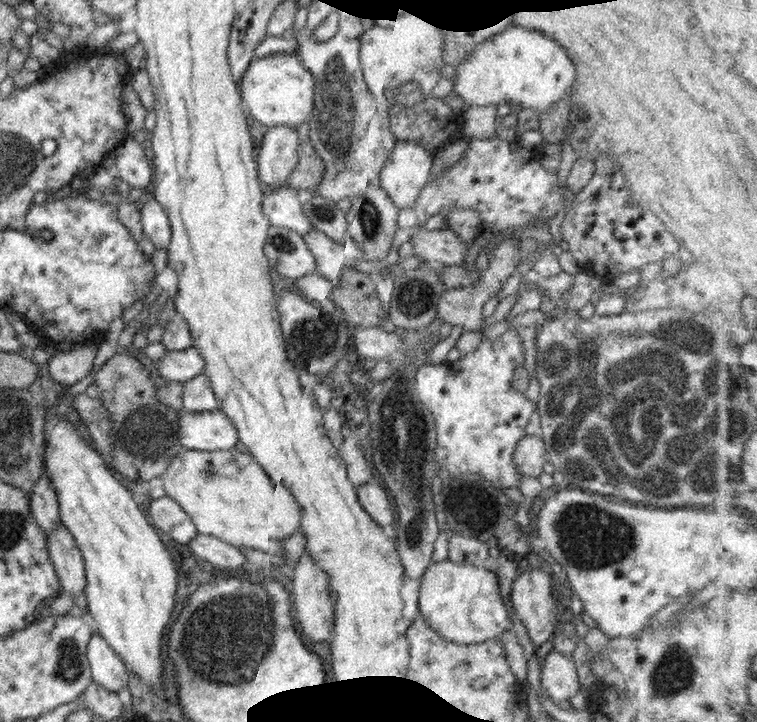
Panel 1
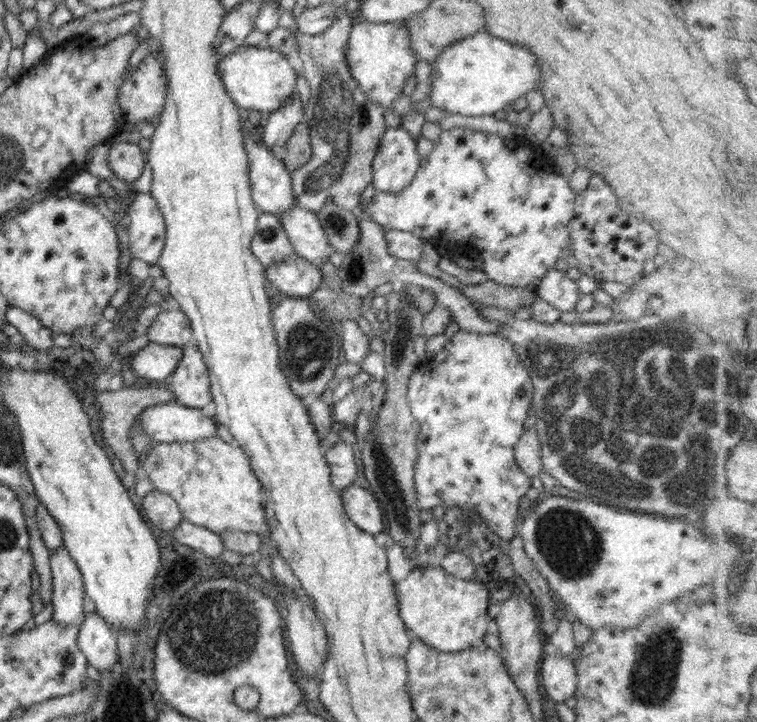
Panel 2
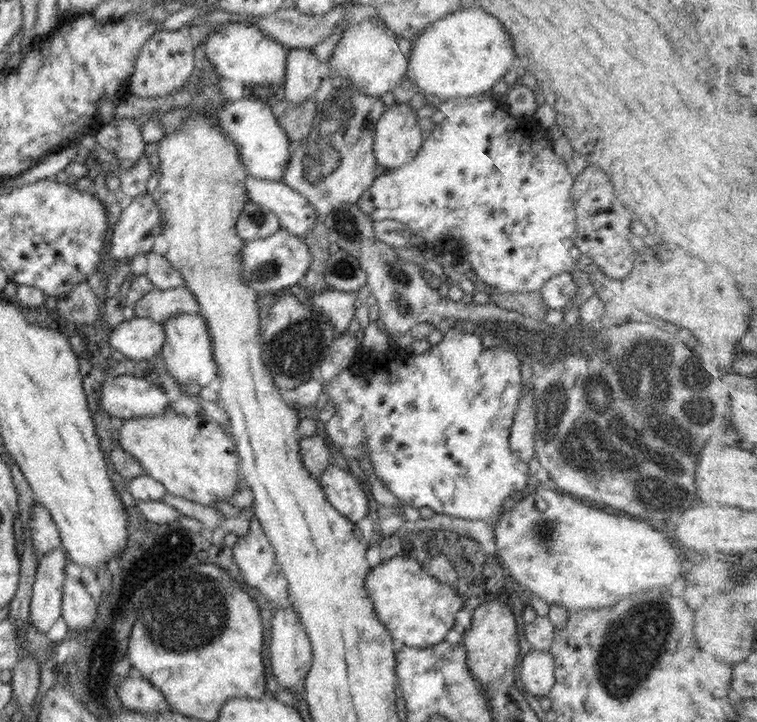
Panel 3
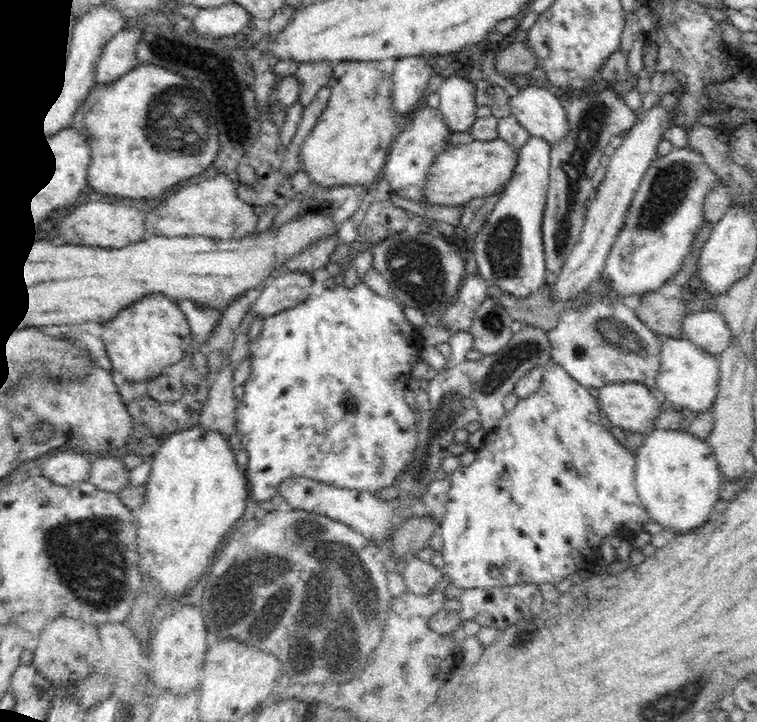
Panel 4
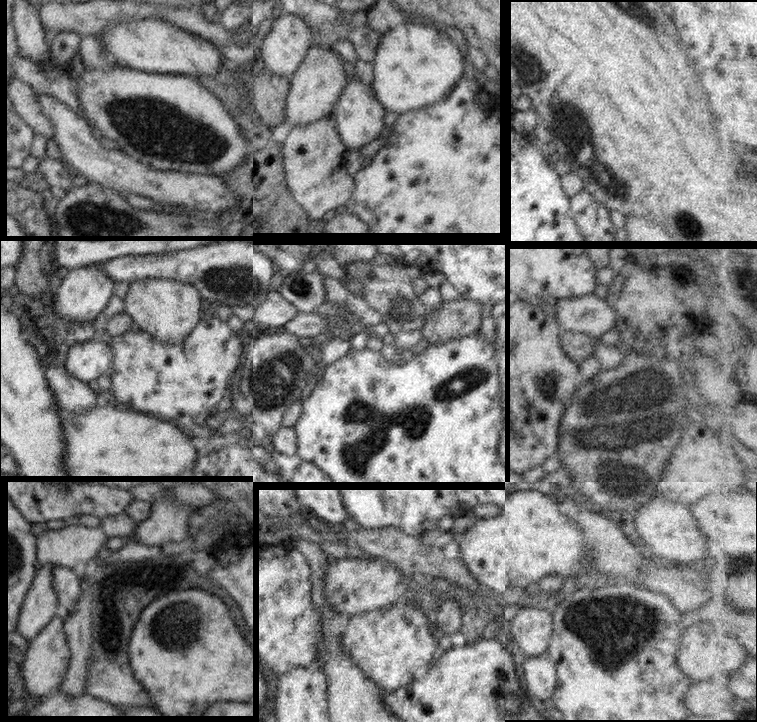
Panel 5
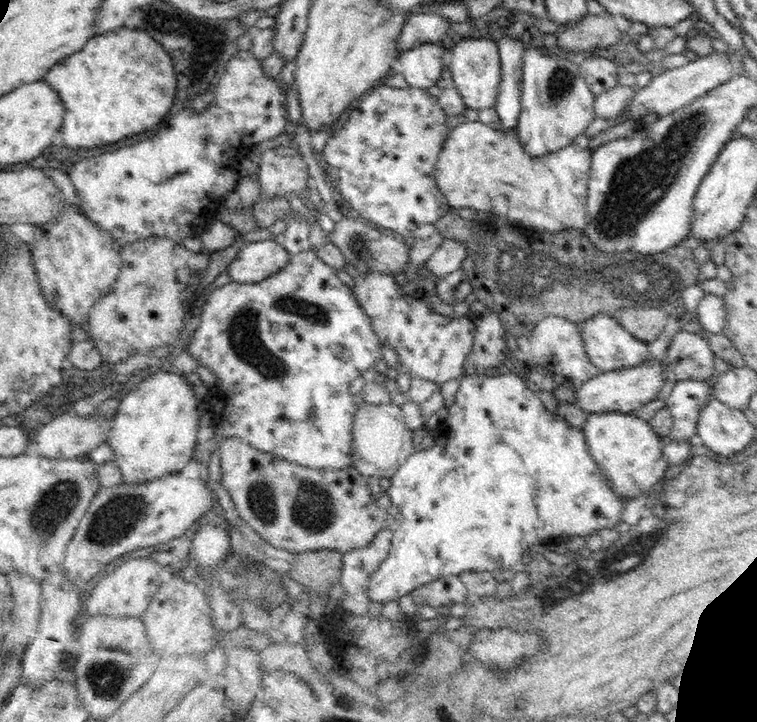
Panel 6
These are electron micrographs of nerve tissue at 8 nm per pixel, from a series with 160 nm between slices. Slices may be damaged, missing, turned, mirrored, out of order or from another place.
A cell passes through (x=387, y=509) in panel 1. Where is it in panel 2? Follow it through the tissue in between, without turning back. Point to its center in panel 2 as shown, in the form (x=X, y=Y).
(x=361, y=507)

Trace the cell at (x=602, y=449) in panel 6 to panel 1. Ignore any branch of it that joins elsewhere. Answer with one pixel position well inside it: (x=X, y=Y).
(x=516, y=66)

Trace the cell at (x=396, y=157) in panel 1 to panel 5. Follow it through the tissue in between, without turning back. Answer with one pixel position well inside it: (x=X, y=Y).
(x=360, y=118)

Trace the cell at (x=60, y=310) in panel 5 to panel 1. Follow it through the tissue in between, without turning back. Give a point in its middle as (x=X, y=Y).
(x=155, y=223)

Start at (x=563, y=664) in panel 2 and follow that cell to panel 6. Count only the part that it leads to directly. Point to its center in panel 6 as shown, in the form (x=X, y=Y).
(x=8, y=441)

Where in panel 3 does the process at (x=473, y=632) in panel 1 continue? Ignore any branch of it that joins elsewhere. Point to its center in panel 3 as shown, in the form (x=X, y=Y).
(x=417, y=611)

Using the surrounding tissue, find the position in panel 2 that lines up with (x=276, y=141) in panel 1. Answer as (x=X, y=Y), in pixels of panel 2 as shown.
(x=277, y=134)

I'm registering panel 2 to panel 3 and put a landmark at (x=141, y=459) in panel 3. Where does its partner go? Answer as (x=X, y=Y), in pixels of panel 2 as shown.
(x=146, y=481)

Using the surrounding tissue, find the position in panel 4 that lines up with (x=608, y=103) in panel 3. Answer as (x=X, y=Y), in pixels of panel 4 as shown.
(x=604, y=637)

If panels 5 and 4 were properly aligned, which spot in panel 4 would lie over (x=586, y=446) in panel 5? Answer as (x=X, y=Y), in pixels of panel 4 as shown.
(x=292, y=549)

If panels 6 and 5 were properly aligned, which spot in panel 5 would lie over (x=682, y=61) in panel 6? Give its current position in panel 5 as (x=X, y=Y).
(x=14, y=111)

